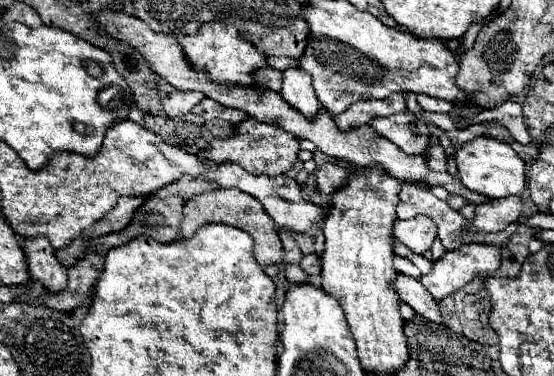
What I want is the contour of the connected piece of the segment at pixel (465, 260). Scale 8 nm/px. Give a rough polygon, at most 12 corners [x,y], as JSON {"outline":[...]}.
{"outline":[[499,246],[445,252],[421,284],[439,302],[499,268]]}

